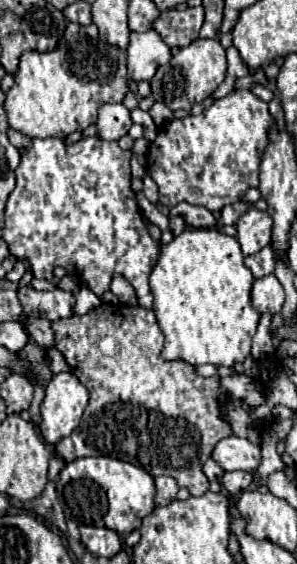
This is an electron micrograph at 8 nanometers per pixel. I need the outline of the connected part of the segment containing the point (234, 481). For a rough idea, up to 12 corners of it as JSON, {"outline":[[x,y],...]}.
{"outline":[[226,472],[222,486],[234,496],[248,490],[250,472]]}

